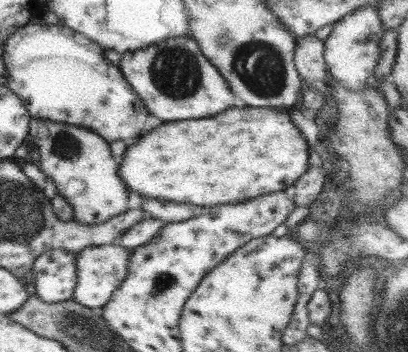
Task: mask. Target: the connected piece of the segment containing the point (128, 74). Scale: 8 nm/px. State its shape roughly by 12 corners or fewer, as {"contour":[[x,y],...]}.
{"contour":[[190,36],[123,52],[150,114],[207,118],[239,104]]}

